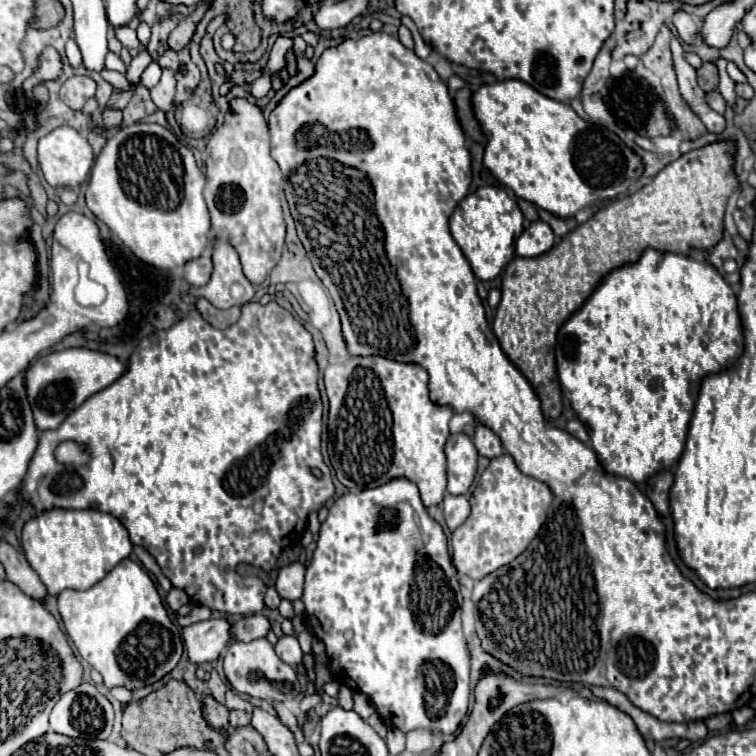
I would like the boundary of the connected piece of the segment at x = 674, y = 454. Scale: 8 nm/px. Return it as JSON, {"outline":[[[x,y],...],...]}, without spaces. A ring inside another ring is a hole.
{"outline":[[[648,248],[640,254],[640,258],[636,262],[624,264],[624,266],[608,272],[602,278],[602,282],[594,288],[594,292],[586,298],[586,302],[562,324],[562,328],[558,330],[558,338],[556,338],[556,366],[558,366],[558,378],[560,378],[562,392],[570,400],[578,420],[590,432],[592,446],[598,452],[598,458],[600,458],[604,470],[624,476],[632,482],[642,482],[642,480],[650,478],[652,474],[656,474],[664,468],[670,468],[680,458],[684,444],[686,444],[686,432],[688,432],[690,416],[692,416],[692,410],[694,410],[694,404],[698,398],[702,378],[710,372],[720,372],[720,370],[730,368],[730,364],[734,364],[734,360],[738,360],[738,356],[742,354],[742,348],[744,348],[744,336],[742,336],[742,322],[740,322],[738,306],[736,306],[736,296],[734,296],[732,288],[728,286],[728,282],[718,274],[718,270],[710,262],[700,262],[700,260],[692,260],[682,254],[660,252],[660,250]]]}

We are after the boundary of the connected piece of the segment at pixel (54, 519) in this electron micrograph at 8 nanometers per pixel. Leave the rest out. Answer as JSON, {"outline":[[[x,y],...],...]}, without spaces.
{"outline":[[[52,508],[30,518],[22,528],[22,550],[34,572],[46,584],[52,596],[66,588],[88,590],[104,578],[120,560],[132,552],[132,542],[126,528],[118,518],[86,508],[86,510],[64,510]]]}

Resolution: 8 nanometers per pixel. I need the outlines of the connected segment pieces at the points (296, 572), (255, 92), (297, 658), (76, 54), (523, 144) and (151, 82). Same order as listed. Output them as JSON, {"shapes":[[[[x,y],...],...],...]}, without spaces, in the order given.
{"shapes":[[[[300,562],[288,564],[284,568],[280,568],[278,578],[276,578],[276,590],[280,594],[280,598],[284,600],[298,600],[302,596],[302,588],[304,588],[304,566]]],[[[263,74],[257,79],[251,86],[251,94],[259,99],[267,95],[269,90],[272,88],[271,78],[267,74]]],[[[280,636],[276,642],[276,654],[290,666],[298,666],[302,662],[302,650],[296,636]]],[[[70,38],[68,44],[66,44],[66,56],[68,56],[68,62],[72,68],[78,68],[82,64],[82,56],[80,56],[80,50],[76,46],[76,42]]],[[[522,80],[482,84],[472,92],[472,104],[474,116],[486,136],[484,166],[516,196],[556,216],[574,216],[580,208],[596,202],[598,198],[616,198],[634,184],[636,176],[642,176],[640,158],[614,132],[582,120],[568,104],[542,96]]],[[[156,61],[151,62],[148,68],[144,70],[140,82],[136,86],[144,86],[144,88],[151,89],[155,86],[162,75],[162,69]]]]}

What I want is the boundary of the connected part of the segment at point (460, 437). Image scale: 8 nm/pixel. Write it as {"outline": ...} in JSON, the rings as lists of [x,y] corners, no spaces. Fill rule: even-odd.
{"outline":[[[454,434],[448,438],[444,454],[448,462],[446,490],[450,494],[466,494],[476,476],[476,460],[478,460],[478,452],[472,440],[466,434]]]}

